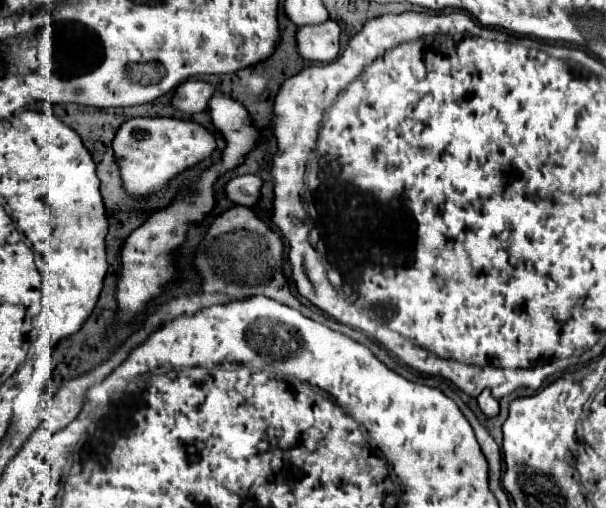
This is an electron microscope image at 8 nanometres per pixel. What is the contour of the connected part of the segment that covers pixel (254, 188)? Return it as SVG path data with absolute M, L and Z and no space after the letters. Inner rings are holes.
M241 175L241 177L235 177L233 181L227 183L227 195L235 203L251 207L261 199L261 187L263 187L261 177L257 177L257 175Z

